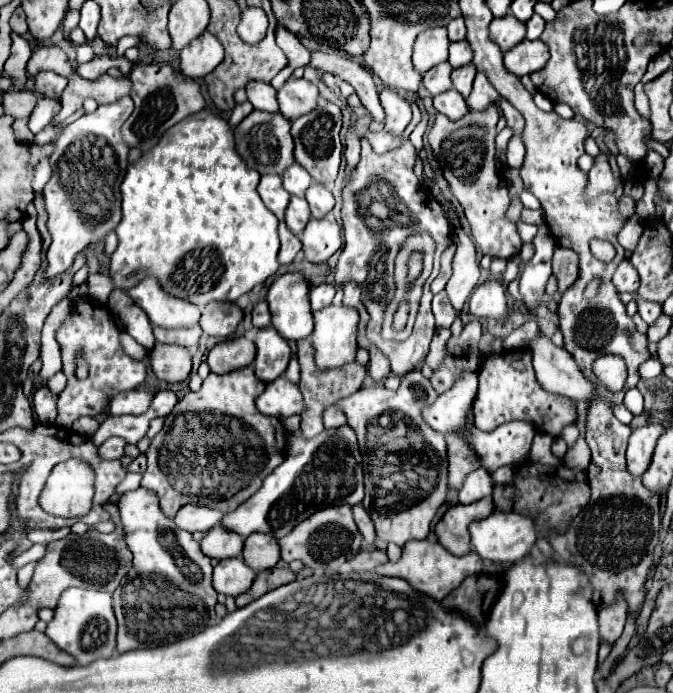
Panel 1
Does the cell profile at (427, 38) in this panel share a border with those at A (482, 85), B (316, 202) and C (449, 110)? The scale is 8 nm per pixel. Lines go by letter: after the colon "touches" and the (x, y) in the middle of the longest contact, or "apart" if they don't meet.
A: apart
B: apart
C: apart

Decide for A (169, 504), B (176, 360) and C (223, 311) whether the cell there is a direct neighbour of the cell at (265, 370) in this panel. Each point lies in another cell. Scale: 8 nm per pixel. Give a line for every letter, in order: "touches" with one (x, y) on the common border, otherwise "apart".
A: touches (256, 375)
B: apart
C: apart

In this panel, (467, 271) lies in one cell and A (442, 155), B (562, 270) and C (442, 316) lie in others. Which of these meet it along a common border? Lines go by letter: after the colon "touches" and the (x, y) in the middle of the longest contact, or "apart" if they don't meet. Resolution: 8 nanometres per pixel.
A: touches (473, 243)
B: apart
C: touches (452, 306)

